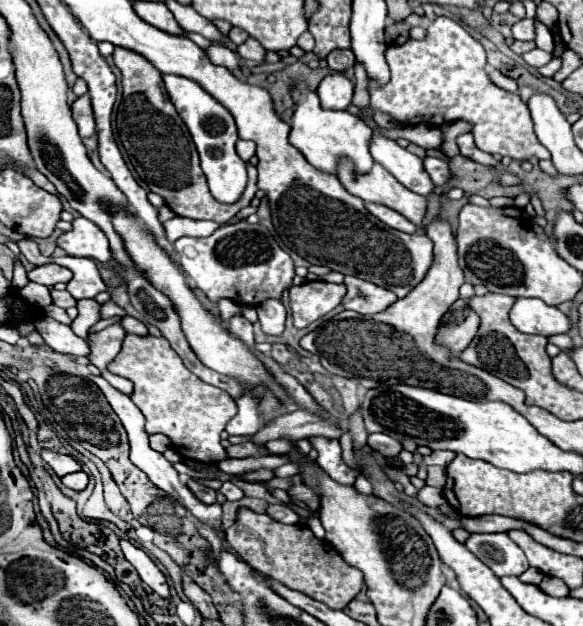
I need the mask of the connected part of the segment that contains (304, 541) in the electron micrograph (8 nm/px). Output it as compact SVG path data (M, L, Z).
M240 507L234 525L226 529L226 541L252 569L270 575L294 591L322 601L330 609L344 609L362 589L362 573L346 565L338 551L334 551L326 541L316 539L306 525L284 525L266 513L254 513L248 507Z

